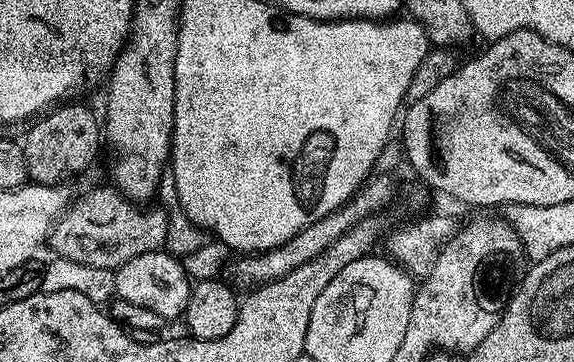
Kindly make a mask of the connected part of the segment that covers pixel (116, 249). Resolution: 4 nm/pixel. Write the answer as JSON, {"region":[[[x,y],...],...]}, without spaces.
{"region":[[[116,186],[97,187],[70,202],[49,232],[48,246],[53,246],[52,254],[59,259],[70,259],[80,265],[119,268],[133,257],[164,248],[168,213],[160,205],[151,206],[138,205]]]}

